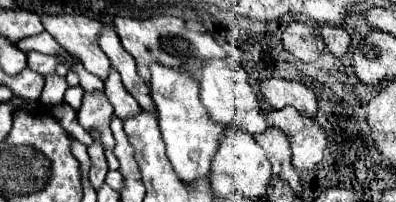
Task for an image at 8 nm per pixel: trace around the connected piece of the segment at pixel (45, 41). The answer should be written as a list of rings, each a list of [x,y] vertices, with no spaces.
[[[46,31],[36,35],[36,37],[28,37],[28,39],[22,39],[20,43],[16,43],[16,47],[22,51],[22,53],[28,53],[28,51],[38,51],[38,53],[48,53],[48,55],[60,55],[64,57],[64,63],[70,65],[74,59],[68,55],[68,53],[60,46]]]

